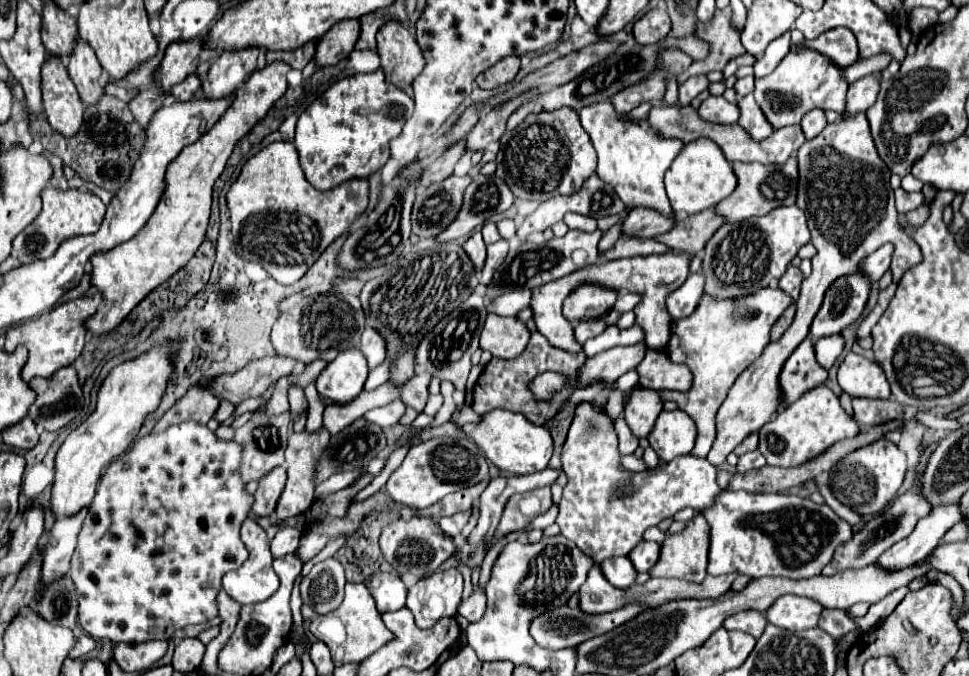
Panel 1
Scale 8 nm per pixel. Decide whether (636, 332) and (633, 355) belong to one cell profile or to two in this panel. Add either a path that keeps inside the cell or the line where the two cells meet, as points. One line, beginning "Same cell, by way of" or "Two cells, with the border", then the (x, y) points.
Two cells, with the border (588, 358), (595, 357), (595, 355), (598, 355), (599, 353), (606, 351), (607, 349), (612, 349), (613, 347), (636, 345), (637, 343), (644, 341)

